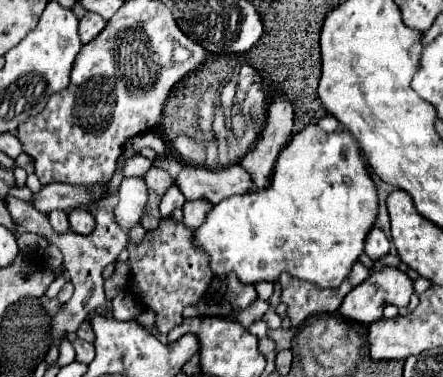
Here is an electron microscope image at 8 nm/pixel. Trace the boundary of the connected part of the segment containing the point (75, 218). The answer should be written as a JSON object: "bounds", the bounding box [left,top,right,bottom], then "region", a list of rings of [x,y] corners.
{"bounds":[68,210,94,234],"region":[[[72,210],[68,212],[70,230],[76,234],[90,234],[94,230],[94,216],[88,210]]]}

